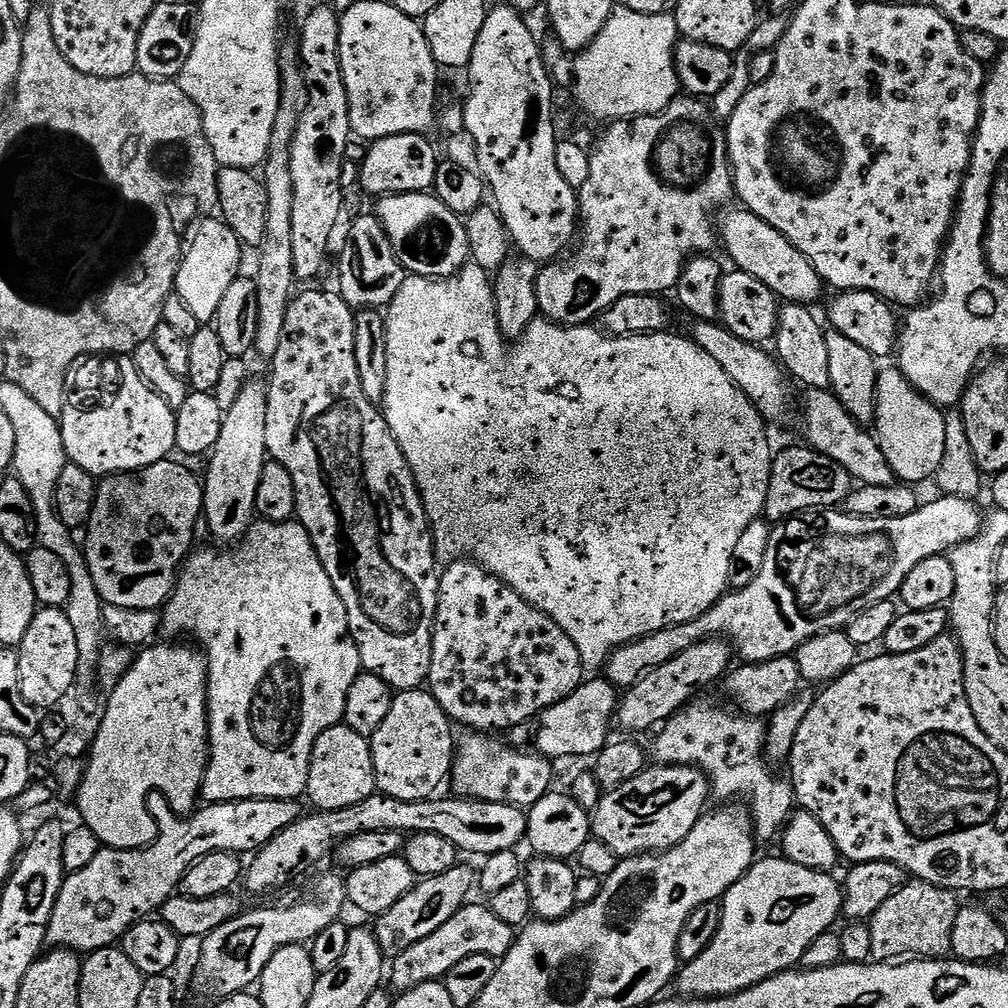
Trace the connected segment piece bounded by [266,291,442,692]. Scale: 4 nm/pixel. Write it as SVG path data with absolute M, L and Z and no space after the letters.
M335 291L304 292L293 299L286 314L286 326L282 330L282 342L278 354L272 357L272 380L268 385L268 410L266 412L266 446L269 457L275 463L290 470L296 487L296 516L310 534L316 553L320 556L322 566L334 582L338 594L348 611L348 630L352 639L360 648L360 662L363 671L382 678L393 690L408 692L411 688L423 689L428 684L428 675L432 669L432 633L436 627L436 607L440 601L441 569L436 569L438 553L432 535L428 512L424 509L424 499L416 484L416 475L403 448L398 446L390 426L384 421L383 411L370 399L366 390L362 390L362 378L358 374L358 358L355 350L356 312Z

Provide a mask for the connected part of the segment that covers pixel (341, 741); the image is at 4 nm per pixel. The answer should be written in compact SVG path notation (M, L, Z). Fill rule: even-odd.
M343 722L327 728L318 738L310 762L306 796L307 799L312 799L311 807L321 812L342 810L346 806L355 806L357 802L366 802L366 798L370 798L377 791L369 737L350 730Z

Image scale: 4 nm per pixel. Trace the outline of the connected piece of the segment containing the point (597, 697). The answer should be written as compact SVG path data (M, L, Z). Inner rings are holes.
M604 678L590 680L581 683L580 687L575 688L562 702L540 713L540 729L536 732L535 747L541 756L547 756L556 762L568 760L571 756L592 758L609 743L608 731L612 724L614 728L614 717L618 712L618 689Z

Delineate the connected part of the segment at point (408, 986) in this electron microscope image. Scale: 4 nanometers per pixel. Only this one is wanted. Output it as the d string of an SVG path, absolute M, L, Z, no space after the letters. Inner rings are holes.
M469 902L446 922L446 926L438 926L430 938L422 938L422 942L414 942L405 952L399 953L396 960L390 964L390 984L400 992L409 992L414 986L425 984L431 980L443 981L462 958L474 958L474 954L486 954L502 958L512 948L518 932L513 925L508 924L498 914L492 912L487 903L475 904Z

